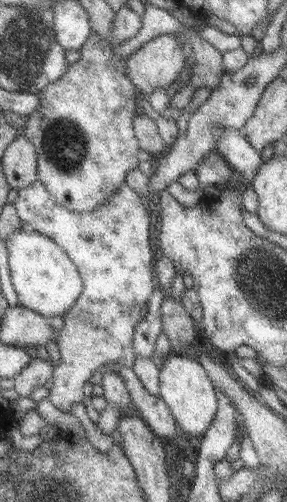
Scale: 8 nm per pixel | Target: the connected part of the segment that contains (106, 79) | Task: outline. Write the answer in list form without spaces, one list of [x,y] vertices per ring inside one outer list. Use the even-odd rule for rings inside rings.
[[[91,34],[88,39],[85,40],[84,46],[78,49],[78,60],[68,65],[68,70],[64,71],[64,75],[58,78],[58,81],[50,83],[42,92],[39,92],[39,107],[28,116],[28,121],[25,124],[23,136],[26,136],[28,140],[32,140],[38,148],[38,181],[46,185],[49,189],[50,195],[54,197],[59,205],[74,212],[92,211],[96,207],[102,206],[102,203],[106,202],[106,199],[110,198],[110,195],[117,190],[118,187],[124,186],[124,180],[127,172],[137,168],[136,152],[138,152],[138,143],[134,136],[132,129],[133,119],[135,114],[136,105],[134,105],[134,85],[130,83],[130,79],[126,77],[124,72],[124,59],[118,57],[112,53],[112,47],[109,45],[108,40],[102,39],[101,36]]]

